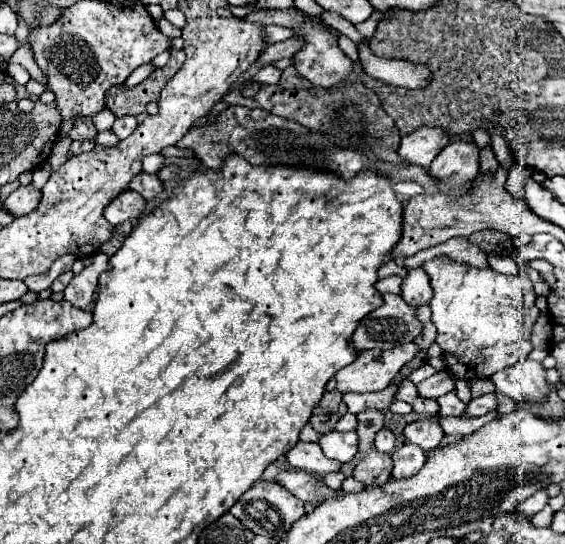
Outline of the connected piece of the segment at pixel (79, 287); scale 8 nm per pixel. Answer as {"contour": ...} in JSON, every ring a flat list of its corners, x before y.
{"contour":[[97,252,93,256,93,262,71,278,71,282,65,288,65,300,77,308,91,310,93,292,99,284,99,276,107,270,109,270,109,258,103,252]]}

